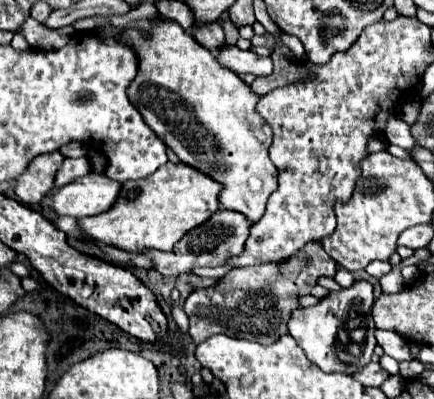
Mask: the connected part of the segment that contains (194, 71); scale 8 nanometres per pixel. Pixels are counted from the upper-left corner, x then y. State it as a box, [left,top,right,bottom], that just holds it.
[123,20,277,222]

